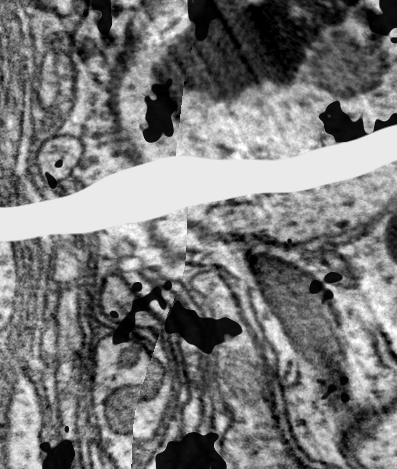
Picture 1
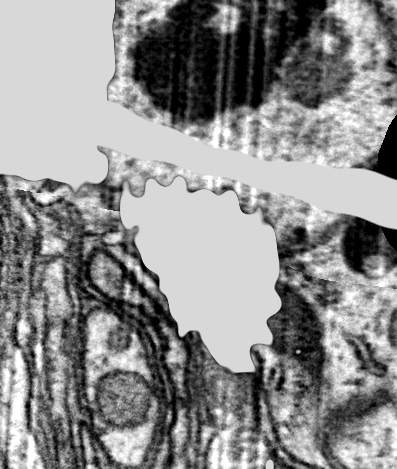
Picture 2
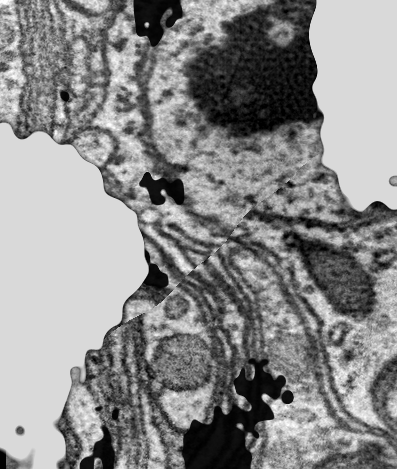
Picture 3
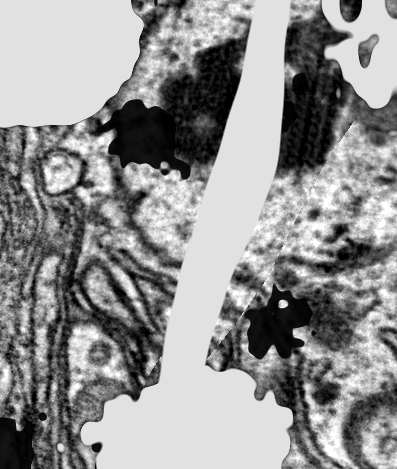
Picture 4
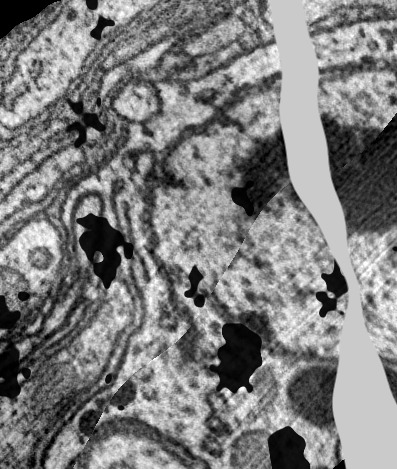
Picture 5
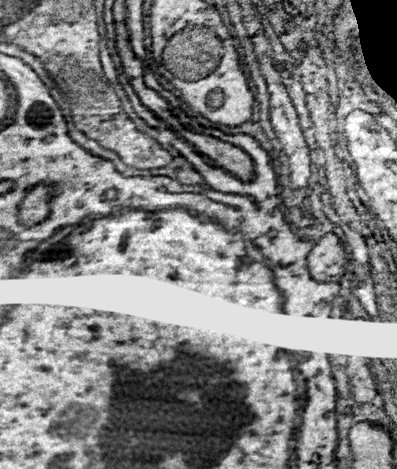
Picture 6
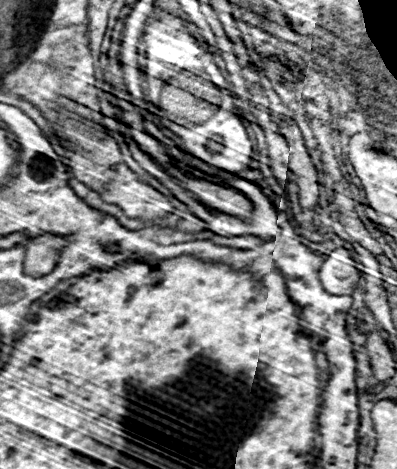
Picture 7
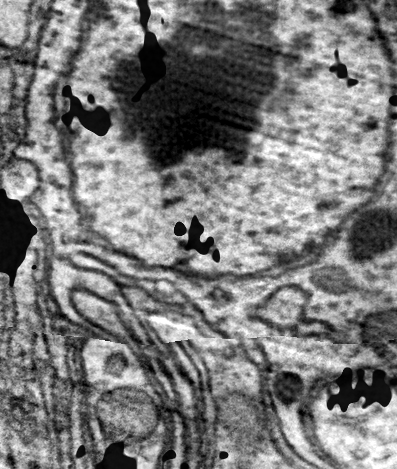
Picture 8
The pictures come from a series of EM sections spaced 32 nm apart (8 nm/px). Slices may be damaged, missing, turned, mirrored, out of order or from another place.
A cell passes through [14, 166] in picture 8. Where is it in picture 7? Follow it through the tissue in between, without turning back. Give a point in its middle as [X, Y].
[338, 275]

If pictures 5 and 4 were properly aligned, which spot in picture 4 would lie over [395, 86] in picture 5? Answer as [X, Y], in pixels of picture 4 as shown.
[182, 11]

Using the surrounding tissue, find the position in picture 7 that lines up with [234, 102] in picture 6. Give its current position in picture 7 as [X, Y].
[234, 150]

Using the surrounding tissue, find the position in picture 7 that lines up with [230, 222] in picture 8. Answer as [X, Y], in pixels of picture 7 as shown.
[118, 320]

